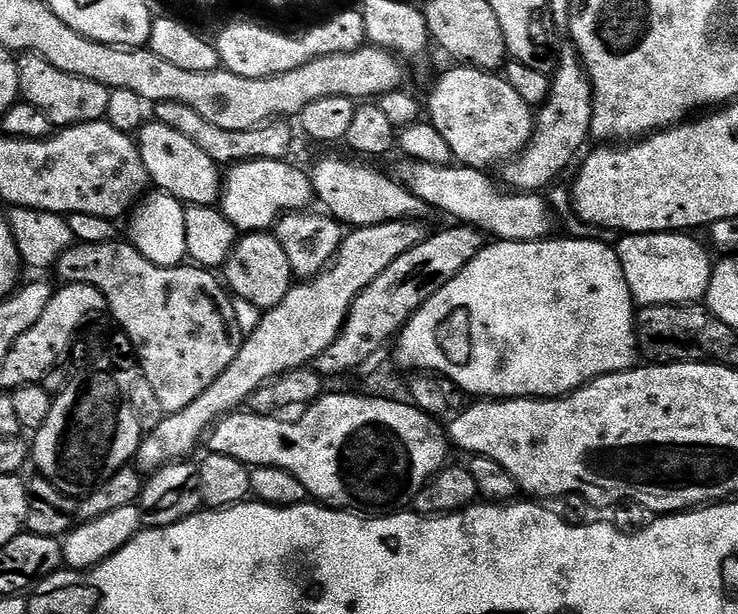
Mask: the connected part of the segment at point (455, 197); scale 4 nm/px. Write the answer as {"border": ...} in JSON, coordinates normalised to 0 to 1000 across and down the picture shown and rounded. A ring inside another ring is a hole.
{"border":[[[551,257],[543,259],[541,264],[543,267],[538,270],[535,285],[542,298],[550,301],[562,319],[572,322],[572,329],[577,329],[581,340],[598,339],[604,350],[614,352],[618,357],[614,360],[622,362],[625,366],[649,371],[652,378],[672,391],[695,391],[696,394],[736,391],[749,383],[748,345],[743,340],[741,329],[736,326],[738,322],[736,318],[720,313],[694,313],[690,316],[676,298],[672,301],[661,288],[665,285],[660,279],[648,274],[583,270],[577,264],[566,264]]]}

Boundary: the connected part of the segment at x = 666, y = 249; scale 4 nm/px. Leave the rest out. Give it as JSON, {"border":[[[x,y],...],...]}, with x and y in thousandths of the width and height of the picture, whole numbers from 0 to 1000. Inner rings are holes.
{"border":[[[859,378],[839,386],[832,402],[848,446],[858,490],[867,502],[931,495],[943,498],[961,480],[967,423],[959,419],[961,406],[942,391],[942,383],[927,378]]]}

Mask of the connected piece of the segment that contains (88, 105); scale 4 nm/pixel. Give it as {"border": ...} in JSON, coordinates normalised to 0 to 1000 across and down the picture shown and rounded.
{"border":[[[33,88],[23,96],[24,134],[31,168],[46,173],[68,192],[77,210],[98,208],[102,202],[126,202],[130,195],[142,194],[145,173],[153,145],[138,140],[122,127],[106,127],[68,107],[62,94]]]}

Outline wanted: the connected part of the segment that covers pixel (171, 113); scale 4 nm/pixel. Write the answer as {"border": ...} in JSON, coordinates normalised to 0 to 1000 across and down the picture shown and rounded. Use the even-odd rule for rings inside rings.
{"border":[[[220,166],[210,171],[210,200],[220,205],[230,205],[230,212],[241,212],[241,218],[252,218],[268,244],[278,251],[285,251],[290,265],[299,270],[313,270],[317,267],[331,267],[336,261],[390,261],[390,246],[396,241],[396,208],[394,200],[375,192],[362,202],[352,204],[351,208],[328,212],[295,212],[295,205],[289,205],[274,192],[274,186],[267,186],[257,179],[257,173],[247,173],[247,166]]]}

